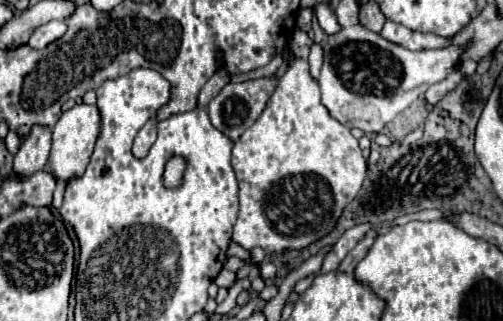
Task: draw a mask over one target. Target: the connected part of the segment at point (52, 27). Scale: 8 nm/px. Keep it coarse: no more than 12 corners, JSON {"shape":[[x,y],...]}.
{"shape":[[52,20],[36,28],[28,46],[42,50],[66,32],[66,24]]}

